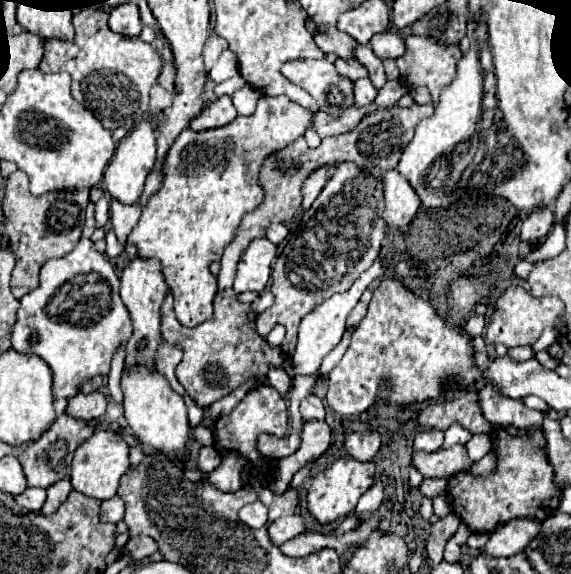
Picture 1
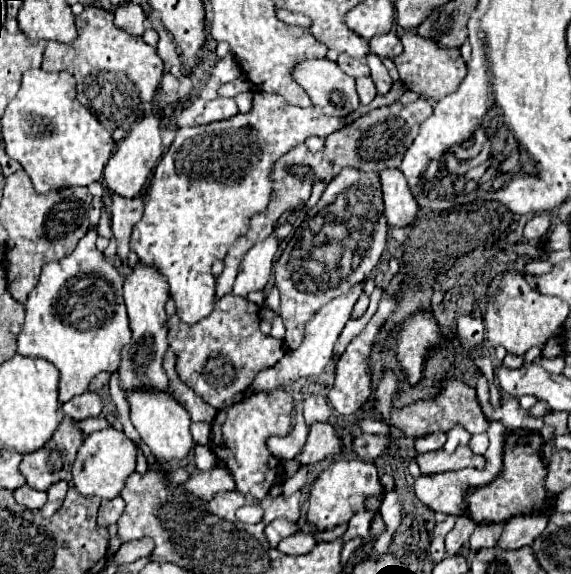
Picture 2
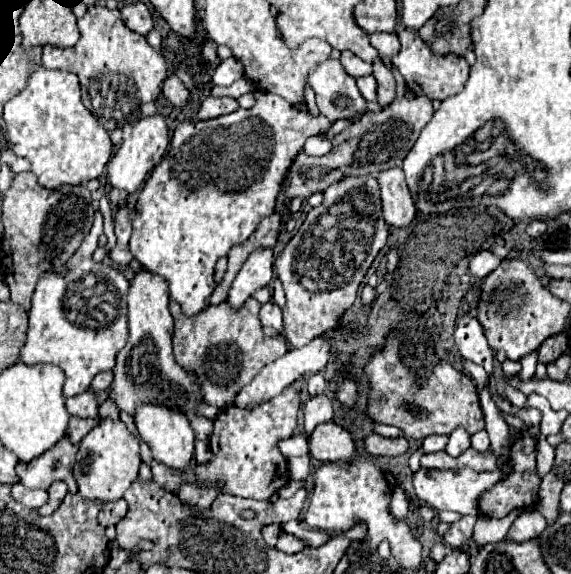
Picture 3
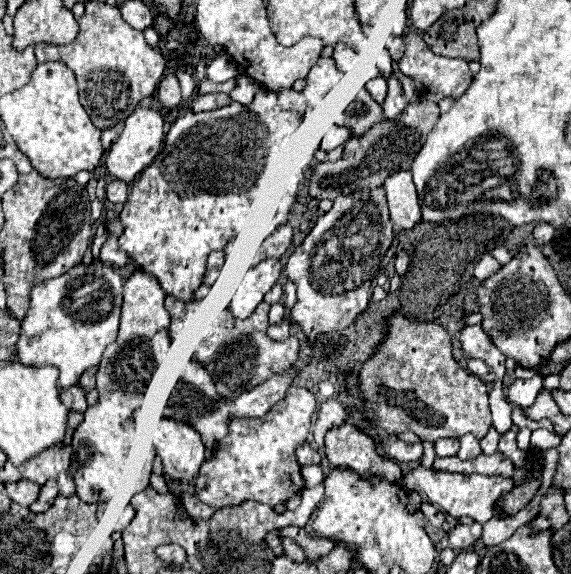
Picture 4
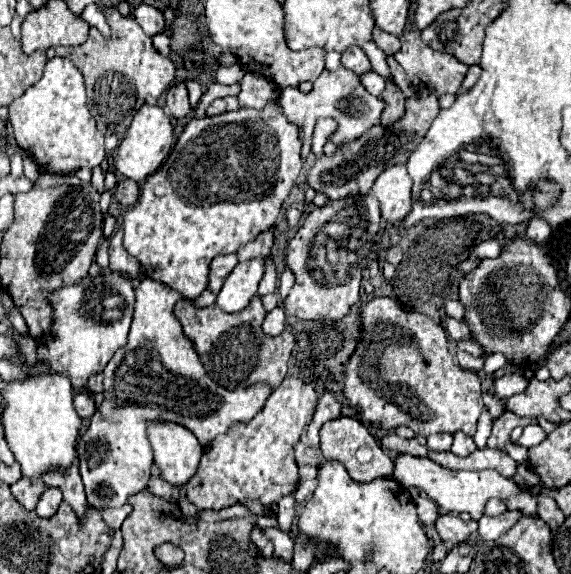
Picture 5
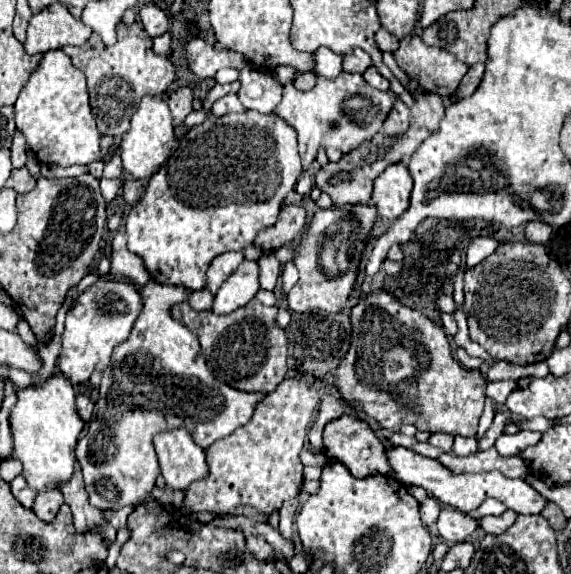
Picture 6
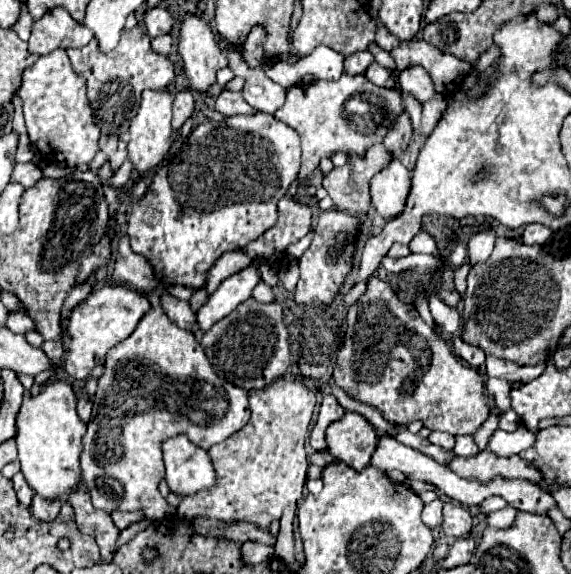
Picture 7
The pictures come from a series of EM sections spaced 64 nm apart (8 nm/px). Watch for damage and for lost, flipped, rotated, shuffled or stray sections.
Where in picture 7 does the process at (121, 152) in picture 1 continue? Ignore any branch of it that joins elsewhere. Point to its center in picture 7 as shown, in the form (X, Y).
(150, 137)

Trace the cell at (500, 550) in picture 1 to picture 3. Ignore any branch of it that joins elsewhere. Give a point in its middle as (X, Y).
(531, 524)

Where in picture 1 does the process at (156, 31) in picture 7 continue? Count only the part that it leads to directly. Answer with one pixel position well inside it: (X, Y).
(125, 19)

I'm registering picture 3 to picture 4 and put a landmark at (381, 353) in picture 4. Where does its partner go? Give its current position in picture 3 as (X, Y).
(373, 349)

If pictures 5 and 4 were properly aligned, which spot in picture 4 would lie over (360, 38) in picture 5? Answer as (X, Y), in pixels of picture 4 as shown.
(352, 34)

